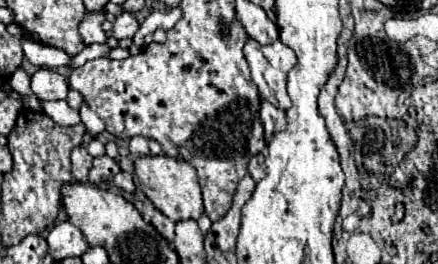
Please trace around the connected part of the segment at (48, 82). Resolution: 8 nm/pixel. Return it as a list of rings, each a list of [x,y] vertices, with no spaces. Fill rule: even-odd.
[[[40,69],[32,75],[32,91],[42,101],[58,101],[68,95],[68,81],[52,69]]]

